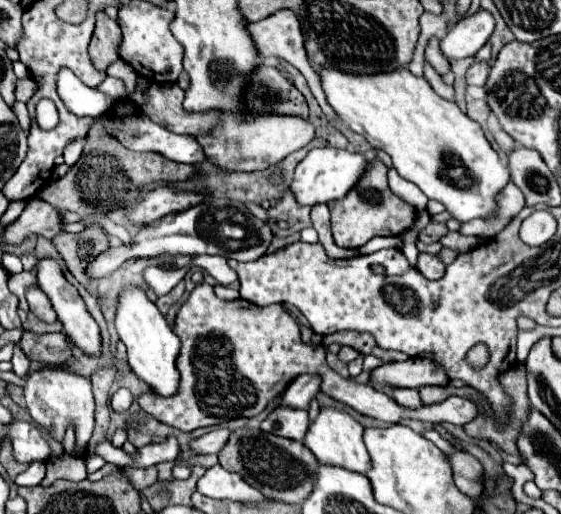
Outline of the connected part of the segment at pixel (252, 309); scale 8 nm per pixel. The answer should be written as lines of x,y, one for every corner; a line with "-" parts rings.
199,283
191,297
185,301
175,319
175,335
181,339
181,351
177,357
177,367
181,373
179,393
175,397
155,397
141,395
137,403
141,409
151,413
155,419
177,427
181,431
193,431
199,427
219,425
237,417
259,415
283,389
299,375
321,377
319,391
331,399
353,407
357,413
399,423
401,417
411,417
431,423
453,423
465,425
477,415
477,407
469,399
449,397
437,405
425,405
417,411
399,407
385,393
375,391
371,385
359,385
343,379
327,365
327,349
323,345
311,347
301,341
297,321
283,309
283,305
259,307
245,299
221,301
213,285

